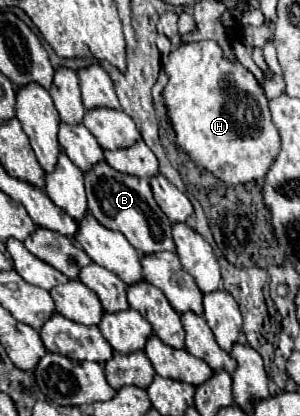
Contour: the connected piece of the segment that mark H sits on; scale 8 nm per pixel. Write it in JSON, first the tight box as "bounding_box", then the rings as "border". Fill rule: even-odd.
{"bounding_box":[164,40,280,184],"border":[[[214,40],[200,42],[182,42],[174,52],[168,54],[164,66],[168,74],[168,84],[164,86],[166,114],[176,132],[176,144],[198,164],[208,168],[216,178],[226,184],[246,184],[260,180],[274,164],[274,158],[280,152],[280,136],[276,126],[270,120],[268,100],[260,82],[250,70],[246,70],[238,60],[226,60],[222,48]]]}

